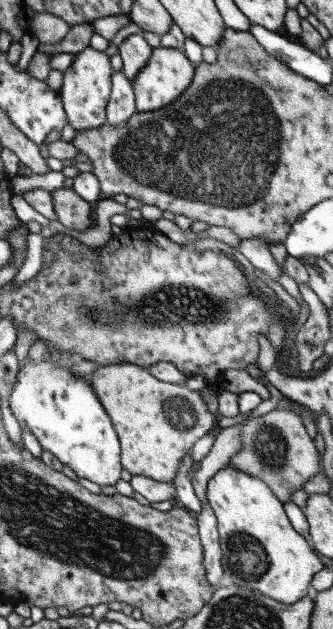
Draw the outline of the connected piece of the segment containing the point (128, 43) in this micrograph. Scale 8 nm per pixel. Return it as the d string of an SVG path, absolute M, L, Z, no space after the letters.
M128 36L122 40L122 44L118 46L118 54L122 56L122 72L128 78L128 84L132 86L134 78L138 76L138 72L148 64L148 58L152 56L152 48L142 40L142 36Z

